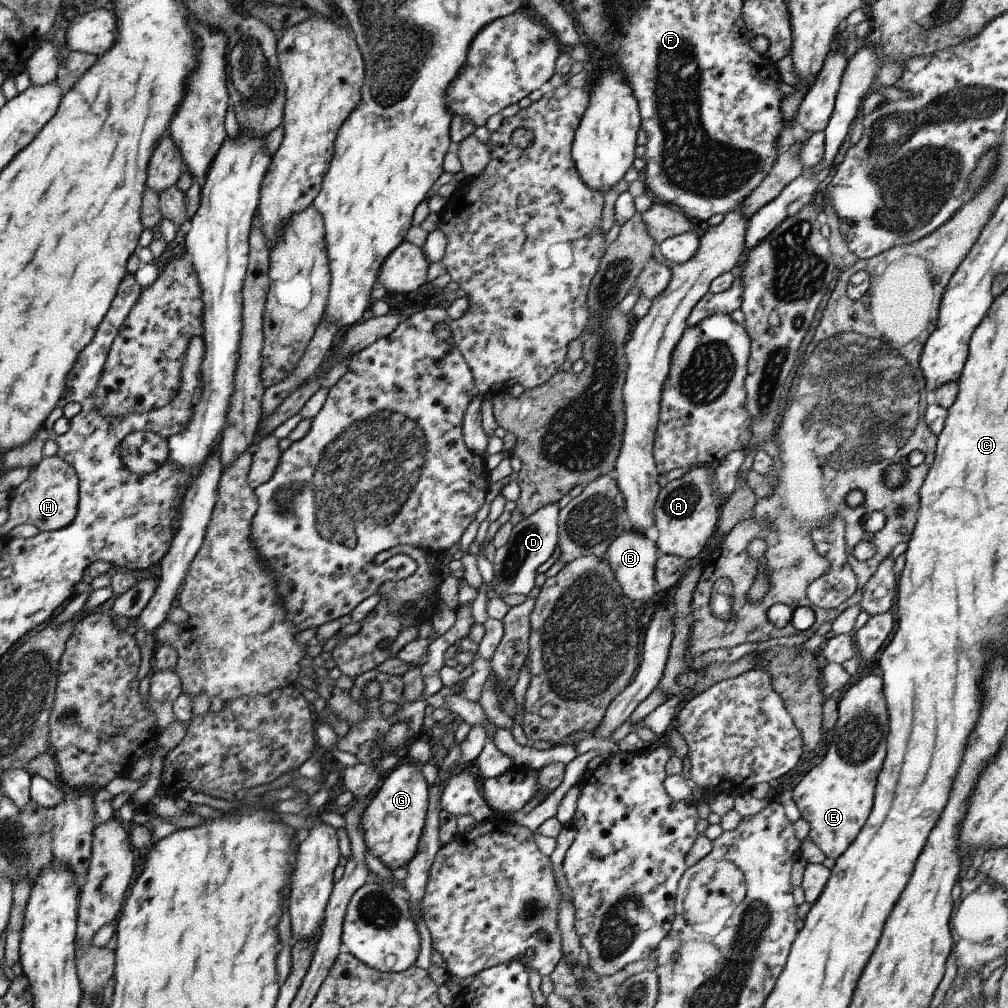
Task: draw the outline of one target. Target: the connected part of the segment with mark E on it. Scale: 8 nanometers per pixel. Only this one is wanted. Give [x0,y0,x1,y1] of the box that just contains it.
[793,673,888,861]

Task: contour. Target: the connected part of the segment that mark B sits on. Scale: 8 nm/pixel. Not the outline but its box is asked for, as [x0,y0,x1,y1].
[605,528,661,608]

